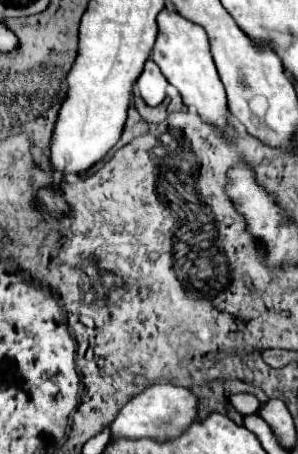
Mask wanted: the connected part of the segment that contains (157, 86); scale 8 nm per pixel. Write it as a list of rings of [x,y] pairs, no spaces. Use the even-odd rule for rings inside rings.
[[[151,59],[143,65],[139,81],[135,81],[135,83],[137,83],[139,93],[145,99],[145,103],[153,105],[153,107],[165,99],[165,87],[169,85],[167,79],[163,77],[161,69]]]

